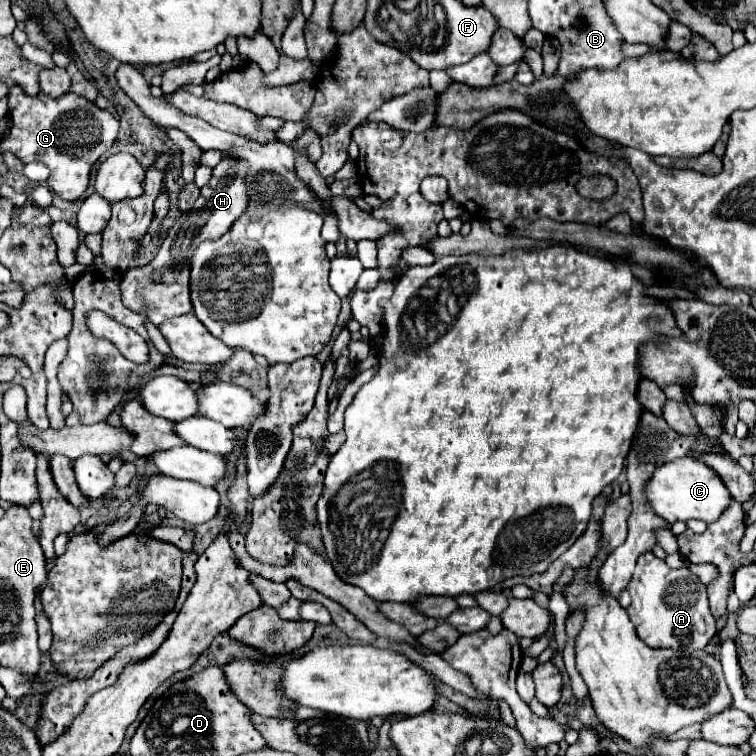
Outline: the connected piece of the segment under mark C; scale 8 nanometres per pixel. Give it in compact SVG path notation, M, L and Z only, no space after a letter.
M689 455L659 465L651 483L645 489L645 497L651 501L655 513L669 523L701 519L709 525L715 519L719 519L723 511L731 505L731 493L723 485L723 479L703 461L695 461Z

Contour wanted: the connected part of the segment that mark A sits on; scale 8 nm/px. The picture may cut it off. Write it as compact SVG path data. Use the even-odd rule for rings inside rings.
M643 553L637 559L635 575L627 587L633 597L629 607L629 619L637 629L637 635L649 647L667 647L667 649L687 649L697 651L715 637L717 627L709 611L707 587L691 573L689 567L671 569L663 559L657 559L653 553Z

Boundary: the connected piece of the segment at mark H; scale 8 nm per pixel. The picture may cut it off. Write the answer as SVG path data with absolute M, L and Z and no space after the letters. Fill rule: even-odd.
M223 157L221 163L213 169L213 175L207 183L207 187L201 189L199 199L195 201L193 209L183 213L175 225L171 227L167 239L163 241L157 257L145 265L131 265L123 273L123 303L131 311L147 311L151 323L159 327L165 319L185 315L189 313L191 299L189 299L189 259L193 251L199 247L199 243L207 239L219 239L229 231L233 221L247 209L249 195L247 195L247 161L235 159L235 157ZM153 269L159 269L163 275L161 283L151 283Z

